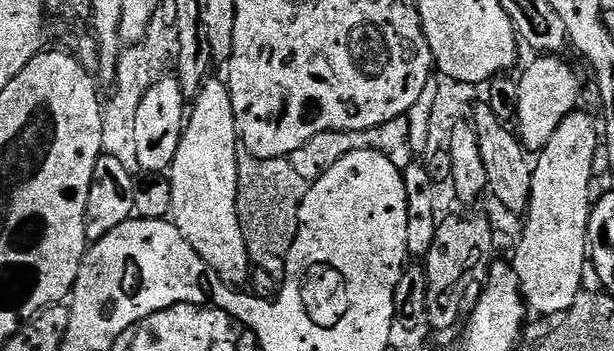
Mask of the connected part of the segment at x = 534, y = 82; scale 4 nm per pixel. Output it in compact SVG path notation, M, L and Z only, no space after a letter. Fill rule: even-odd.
M539 56L539 59L528 68L519 78L520 100L517 103L519 109L519 126L523 145L532 152L542 151L547 141L557 132L557 128L568 116L580 109L579 101L583 98L583 78L570 66L563 56Z

